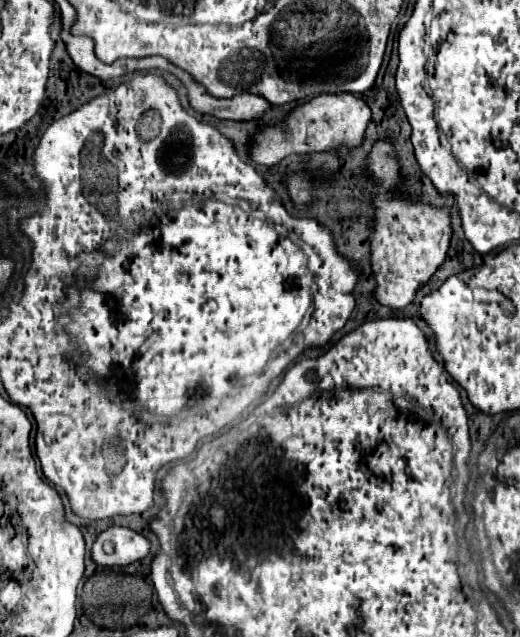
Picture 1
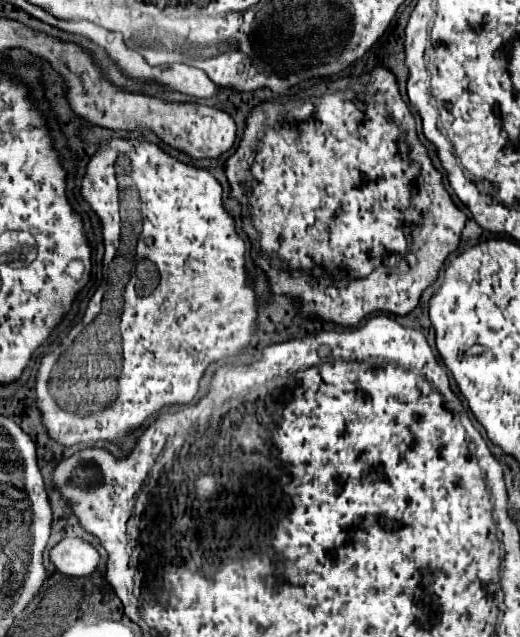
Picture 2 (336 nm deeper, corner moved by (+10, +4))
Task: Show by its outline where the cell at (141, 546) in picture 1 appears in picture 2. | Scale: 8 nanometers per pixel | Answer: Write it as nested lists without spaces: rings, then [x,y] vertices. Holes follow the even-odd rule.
[[[64,538],[50,550],[50,562],[64,576],[88,576],[98,566],[98,552],[80,538]]]

